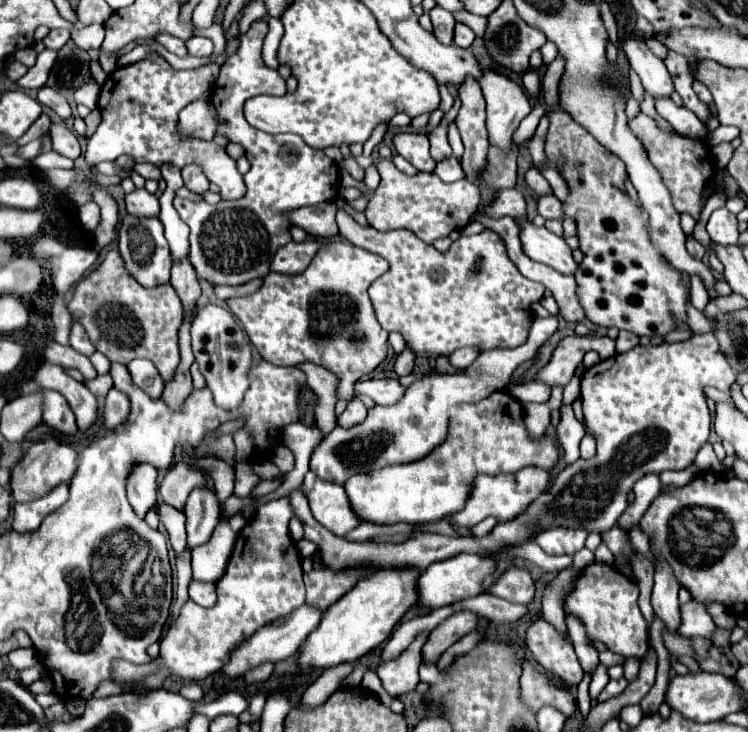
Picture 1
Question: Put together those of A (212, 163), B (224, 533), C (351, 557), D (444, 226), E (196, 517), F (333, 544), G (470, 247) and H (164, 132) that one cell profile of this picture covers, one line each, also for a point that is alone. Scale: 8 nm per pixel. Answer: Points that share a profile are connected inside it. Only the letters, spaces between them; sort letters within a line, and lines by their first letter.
A H
B
C F
D
E
G

